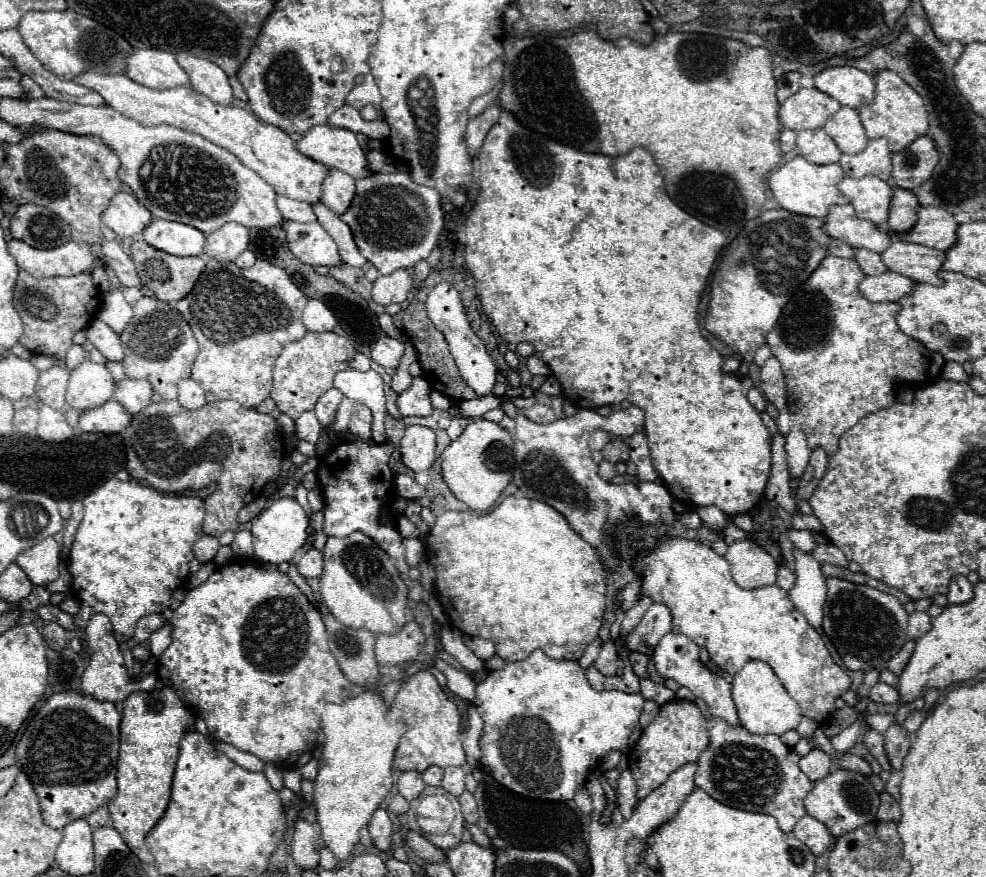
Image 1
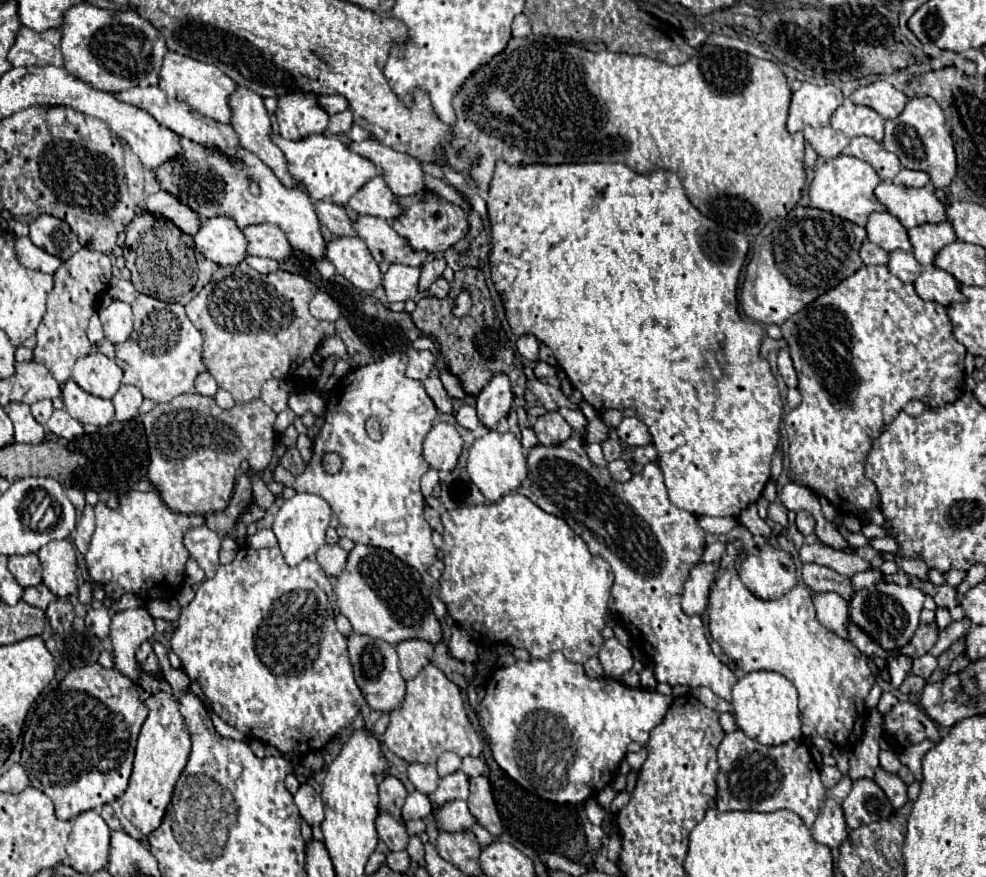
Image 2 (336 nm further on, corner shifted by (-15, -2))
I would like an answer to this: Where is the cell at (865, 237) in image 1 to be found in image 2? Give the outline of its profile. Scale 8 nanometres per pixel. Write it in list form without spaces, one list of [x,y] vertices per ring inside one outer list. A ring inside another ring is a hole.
[[[887,211],[871,213],[865,229],[867,229],[867,239],[885,251],[895,251],[895,249],[911,251],[907,229],[899,223],[899,219],[895,219]]]

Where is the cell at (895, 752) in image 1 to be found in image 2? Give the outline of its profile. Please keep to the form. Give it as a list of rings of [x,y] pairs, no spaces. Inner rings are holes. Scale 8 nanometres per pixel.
[[[897,703],[885,717],[883,725],[889,737],[899,745],[913,745],[923,739],[939,739],[935,723],[925,715],[923,709],[911,703]]]

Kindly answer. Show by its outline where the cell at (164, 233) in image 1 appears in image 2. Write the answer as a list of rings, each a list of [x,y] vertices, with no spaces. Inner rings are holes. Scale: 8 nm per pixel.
[[[229,217],[205,219],[193,241],[197,251],[217,265],[237,265],[245,259],[247,239]]]

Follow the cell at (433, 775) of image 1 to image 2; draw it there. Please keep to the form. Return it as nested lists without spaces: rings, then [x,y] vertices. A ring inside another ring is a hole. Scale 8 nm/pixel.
[[[451,751],[443,753],[443,755],[437,759],[437,773],[439,773],[439,777],[451,775],[451,773],[455,773],[455,771],[459,771],[459,769],[461,769],[461,757],[455,755],[455,753],[451,753]]]

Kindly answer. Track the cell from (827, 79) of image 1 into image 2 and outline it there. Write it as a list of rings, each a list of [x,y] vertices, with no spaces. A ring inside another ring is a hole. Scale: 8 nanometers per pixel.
[[[881,79],[859,87],[857,91],[851,93],[849,99],[855,105],[865,105],[875,109],[883,119],[895,119],[907,103],[907,95],[903,91],[897,91],[891,83]]]

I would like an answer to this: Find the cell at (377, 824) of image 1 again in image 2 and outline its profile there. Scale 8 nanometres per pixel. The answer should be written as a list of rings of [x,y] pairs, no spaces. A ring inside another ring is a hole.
[[[387,775],[383,779],[383,783],[379,785],[379,799],[381,799],[381,811],[387,811],[389,815],[393,815],[397,821],[401,821],[401,809],[403,809],[403,801],[407,797],[407,791],[403,787],[403,783],[391,775]]]

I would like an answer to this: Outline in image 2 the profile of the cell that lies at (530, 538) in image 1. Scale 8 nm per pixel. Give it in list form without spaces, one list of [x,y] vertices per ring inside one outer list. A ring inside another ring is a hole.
[[[509,493],[499,503],[459,507],[459,509],[453,509],[453,511],[445,511],[441,515],[441,523],[445,527],[445,531],[443,531],[443,541],[445,541],[443,563],[445,563],[445,569],[443,569],[443,575],[439,579],[439,583],[441,583],[439,597],[447,605],[451,617],[457,621],[457,625],[463,627],[471,635],[473,641],[485,639],[489,643],[493,643],[493,641],[509,643],[513,647],[521,647],[521,649],[529,651],[529,655],[533,659],[547,659],[553,651],[561,651],[569,661],[585,663],[589,657],[599,655],[599,647],[603,647],[603,643],[605,643],[601,631],[607,625],[605,623],[605,617],[607,617],[607,611],[609,611],[607,601],[609,601],[609,593],[611,593],[611,585],[613,585],[611,567],[603,557],[591,555],[591,551],[587,549],[583,539],[579,535],[575,535],[575,531],[571,531],[571,527],[563,519],[559,519],[559,517],[555,517],[551,513],[545,513],[541,507],[537,507],[533,501],[529,501],[525,495]]]

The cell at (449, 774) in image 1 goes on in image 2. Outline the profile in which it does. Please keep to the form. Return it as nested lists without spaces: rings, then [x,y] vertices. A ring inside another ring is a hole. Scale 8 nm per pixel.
[[[455,771],[441,779],[437,791],[429,795],[433,805],[443,805],[453,799],[467,799],[469,797],[469,777],[463,771]]]

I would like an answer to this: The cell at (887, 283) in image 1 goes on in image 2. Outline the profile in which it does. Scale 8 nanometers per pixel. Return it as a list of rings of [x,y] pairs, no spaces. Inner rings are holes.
[[[927,267],[915,279],[913,287],[915,287],[915,293],[925,301],[937,301],[941,305],[949,305],[953,301],[965,301],[953,275],[947,275],[945,271],[935,267]]]

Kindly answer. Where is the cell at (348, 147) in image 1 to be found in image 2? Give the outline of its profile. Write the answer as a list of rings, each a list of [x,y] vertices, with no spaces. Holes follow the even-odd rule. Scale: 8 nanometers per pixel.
[[[365,139],[361,143],[347,143],[351,151],[363,155],[381,169],[381,177],[397,197],[423,193],[423,169],[419,161],[407,153],[399,153],[379,141]]]

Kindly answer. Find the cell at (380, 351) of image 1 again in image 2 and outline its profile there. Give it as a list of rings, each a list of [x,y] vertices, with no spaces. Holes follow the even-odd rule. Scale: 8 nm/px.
[[[407,349],[409,365],[407,365],[407,377],[411,379],[425,379],[435,363],[435,357],[431,351],[417,351],[417,349]]]

